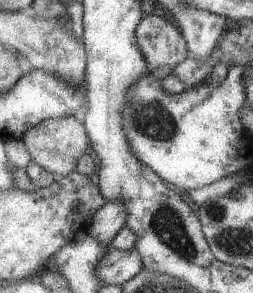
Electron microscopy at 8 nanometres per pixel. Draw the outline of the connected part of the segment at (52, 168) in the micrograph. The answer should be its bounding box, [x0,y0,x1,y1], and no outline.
[22,116,91,177]

